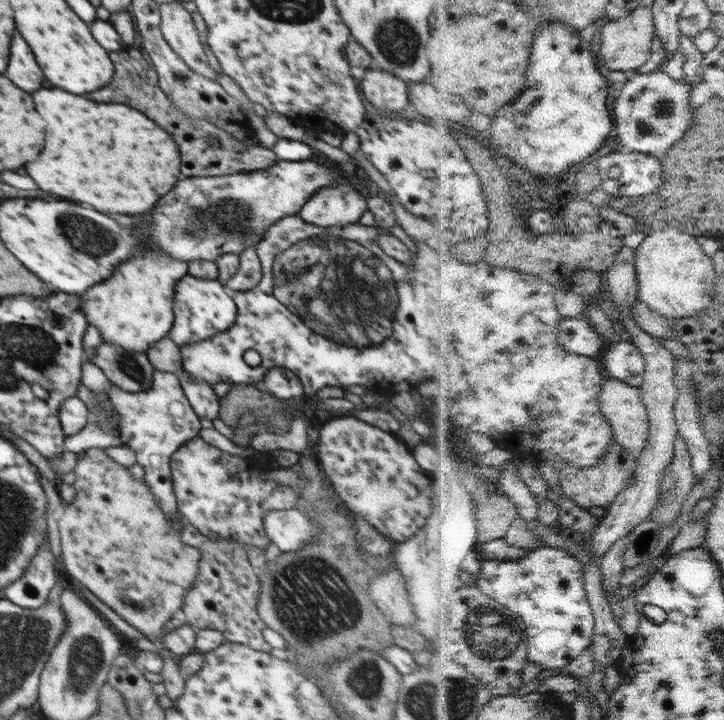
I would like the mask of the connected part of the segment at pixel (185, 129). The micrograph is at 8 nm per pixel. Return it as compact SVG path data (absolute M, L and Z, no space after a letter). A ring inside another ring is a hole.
M131 47L124 51L112 51L110 52L110 60L114 62L116 74L112 76L110 84L102 88L102 90L106 90L106 94L102 92L100 98L108 100L108 102L128 104L128 106L148 114L148 118L152 118L156 124L160 124L160 128L168 130L168 134L172 134L172 140L178 144L178 148L182 152L182 174L184 176L219 177L267 169L280 161L271 149L265 148L262 145L244 146L244 144L236 142L236 139L224 129L208 121L191 119L178 110L173 100L168 98L164 91L160 90L157 72L144 59L142 52ZM208 140L216 140L216 143L210 145Z

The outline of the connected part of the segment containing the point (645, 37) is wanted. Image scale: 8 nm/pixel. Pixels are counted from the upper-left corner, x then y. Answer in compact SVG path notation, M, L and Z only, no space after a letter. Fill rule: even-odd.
M640 6L626 18L611 20L602 32L602 60L610 70L634 74L654 55L654 42L658 28L653 8Z

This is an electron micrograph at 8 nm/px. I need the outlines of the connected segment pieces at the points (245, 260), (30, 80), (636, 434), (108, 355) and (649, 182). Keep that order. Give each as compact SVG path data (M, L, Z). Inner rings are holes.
M249 246L239 253L239 269L223 286L227 291L250 291L261 281L263 270L257 250Z
M16 32L16 36L12 38L12 46L10 46L10 64L6 70L6 76L24 92L36 92L42 82L44 82L44 74L38 68L32 50L28 48L28 44L22 40L22 36Z
M610 378L601 401L604 414L615 428L615 440L629 451L642 454L651 442L651 416L641 389Z
M103 342L96 348L90 362L97 364L109 380L122 390L140 392L152 386L155 368L144 352L130 352Z
M612 151L608 154L601 153L597 157L603 176L603 187L615 198L617 196L648 196L665 183L665 170L661 157L650 153Z

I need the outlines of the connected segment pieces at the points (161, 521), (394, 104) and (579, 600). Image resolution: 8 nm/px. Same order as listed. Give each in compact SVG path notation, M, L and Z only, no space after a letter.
M102 448L86 450L84 457L78 459L74 473L76 478L73 485L77 494L58 522L65 572L74 578L74 582L82 584L112 610L116 610L124 622L128 622L131 630L137 629L157 645L164 663L160 675L166 694L176 702L184 692L186 677L180 672L177 656L164 647L164 625L172 617L181 614L183 596L198 575L200 554L194 554L194 550L181 541L182 532L174 527L174 520L168 520L168 515L160 510L143 479L134 479L126 467L108 457Z
M374 66L366 70L360 82L364 98L380 110L400 112L408 104L408 86L406 81L398 79Z
M543 546L530 548L530 555L516 561L482 559L482 571L474 579L479 587L500 604L516 611L528 624L529 660L541 664L548 670L566 668L573 660L584 656L587 648L595 642L597 620L587 589L586 566L572 554L562 550Z

